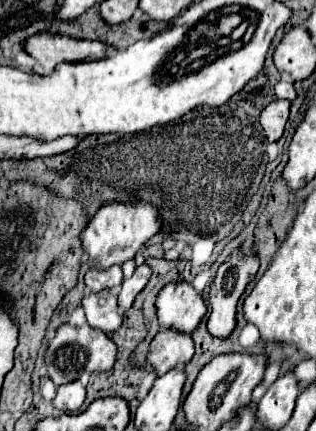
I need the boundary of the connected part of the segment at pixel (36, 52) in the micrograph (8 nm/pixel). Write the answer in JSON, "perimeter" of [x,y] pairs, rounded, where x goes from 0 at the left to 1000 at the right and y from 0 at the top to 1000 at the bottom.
{"perimeter":[[[114,74],[76,97],[82,125],[95,125],[114,148],[114,172],[158,172],[190,144],[266,144],[316,139],[342,125],[348,107],[297,93],[247,93],[177,74]]]}

